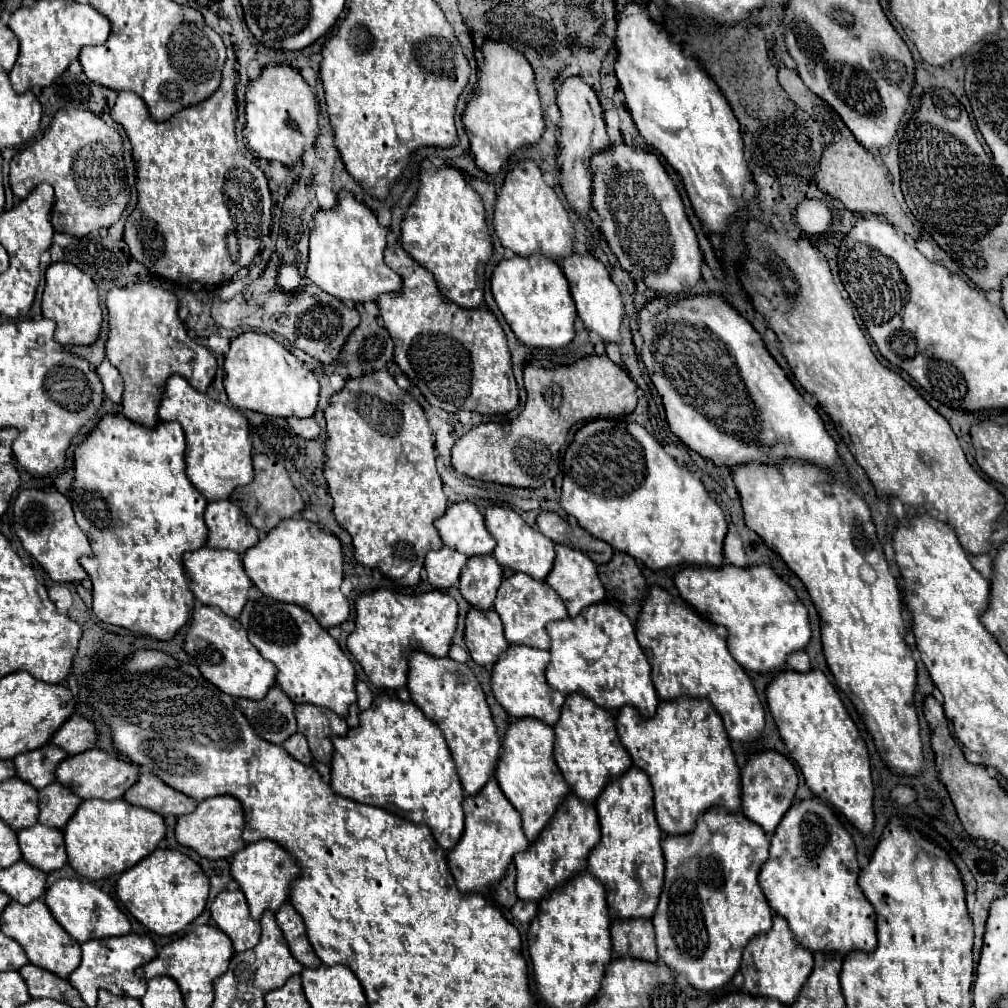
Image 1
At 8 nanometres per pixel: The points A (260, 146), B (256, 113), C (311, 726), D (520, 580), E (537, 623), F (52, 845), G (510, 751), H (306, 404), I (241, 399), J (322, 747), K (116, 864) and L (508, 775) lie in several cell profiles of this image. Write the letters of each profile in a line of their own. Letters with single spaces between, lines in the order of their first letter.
A B
C J
D E
F
G L
H I
K

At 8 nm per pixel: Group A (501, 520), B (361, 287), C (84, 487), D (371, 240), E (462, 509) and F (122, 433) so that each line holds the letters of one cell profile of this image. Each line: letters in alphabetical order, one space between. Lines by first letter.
A
B D
C F
E

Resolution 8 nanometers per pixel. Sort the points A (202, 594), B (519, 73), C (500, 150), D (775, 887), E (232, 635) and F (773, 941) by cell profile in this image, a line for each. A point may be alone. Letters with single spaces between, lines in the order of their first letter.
A
B C
D
E
F

